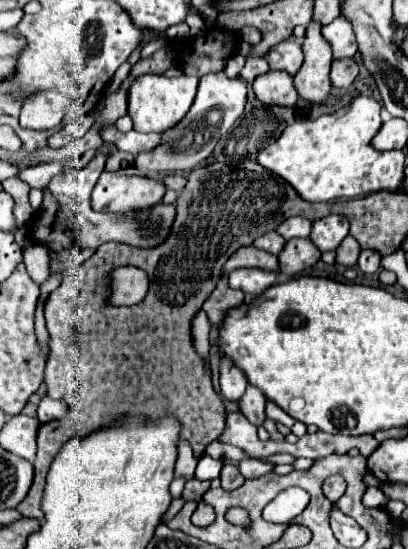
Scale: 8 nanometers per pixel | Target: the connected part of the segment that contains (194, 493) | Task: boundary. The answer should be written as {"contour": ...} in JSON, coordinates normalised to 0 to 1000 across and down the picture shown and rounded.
{"contour":[[[466,872],[451,887],[446,905],[456,913],[495,913],[495,898],[505,898],[515,887],[515,876],[490,876],[490,872]]]}

